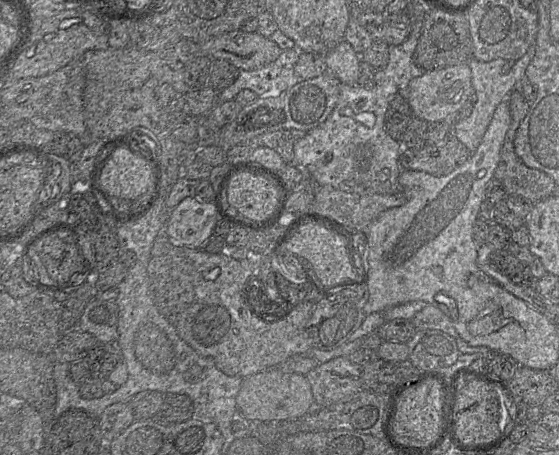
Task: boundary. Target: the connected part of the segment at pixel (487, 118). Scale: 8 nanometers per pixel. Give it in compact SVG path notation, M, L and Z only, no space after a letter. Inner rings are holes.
M533 44L520 59L513 63L513 66L508 73L502 73L502 67L508 62L508 60L502 58L497 58L487 62L471 58L468 61L472 74L475 103L471 114L467 118L452 124L452 134L457 137L457 139L461 141L470 152L474 152L481 143L497 106L503 100L507 99L513 90L519 89L520 85L523 82L526 82L525 71L532 61L535 52L536 45Z

